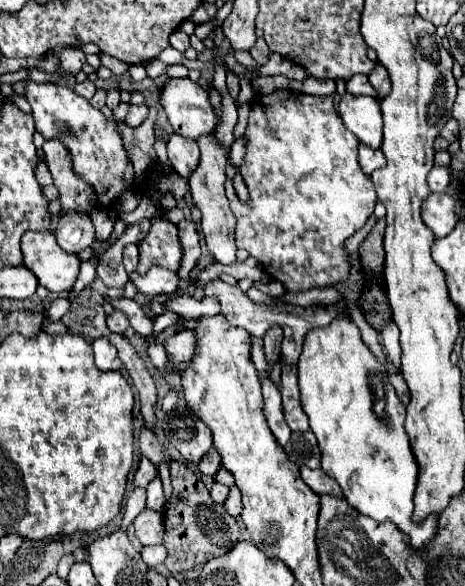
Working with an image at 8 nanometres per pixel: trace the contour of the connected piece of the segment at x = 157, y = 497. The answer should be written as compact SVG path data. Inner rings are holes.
M160 474L154 476L154 480L146 486L146 492L148 492L148 508L150 510L160 510L164 506L164 488L162 488L162 480L160 480Z

